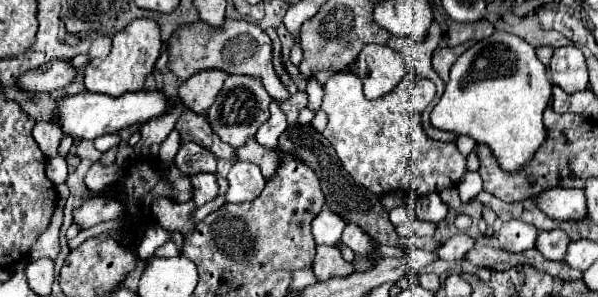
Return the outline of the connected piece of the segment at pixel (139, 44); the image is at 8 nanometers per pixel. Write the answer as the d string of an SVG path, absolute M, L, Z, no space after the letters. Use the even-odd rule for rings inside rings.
M135 19L113 37L113 49L105 59L91 59L85 71L85 87L89 93L103 93L119 97L123 93L141 91L147 75L153 73L155 61L161 53L161 27L153 19Z

